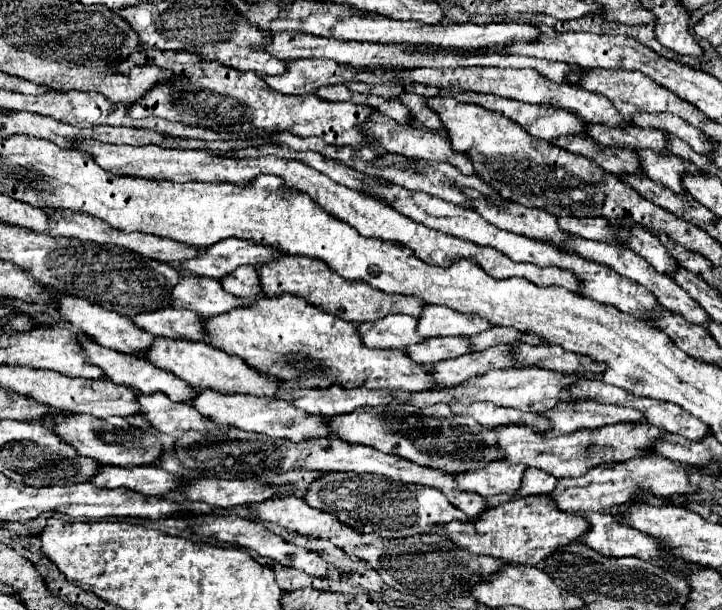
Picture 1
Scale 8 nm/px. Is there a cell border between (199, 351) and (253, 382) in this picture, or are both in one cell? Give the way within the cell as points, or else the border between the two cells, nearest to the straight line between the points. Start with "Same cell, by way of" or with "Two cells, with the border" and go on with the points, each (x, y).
Same cell, by way of (210, 354)

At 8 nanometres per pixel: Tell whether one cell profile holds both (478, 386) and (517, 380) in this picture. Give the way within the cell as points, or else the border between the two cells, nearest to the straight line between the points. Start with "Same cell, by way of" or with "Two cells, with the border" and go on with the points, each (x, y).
Same cell, by way of (498, 378)

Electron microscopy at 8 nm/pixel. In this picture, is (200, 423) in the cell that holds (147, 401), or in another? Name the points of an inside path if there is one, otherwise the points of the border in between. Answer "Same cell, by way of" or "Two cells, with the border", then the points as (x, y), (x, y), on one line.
Same cell, by way of (174, 406)

